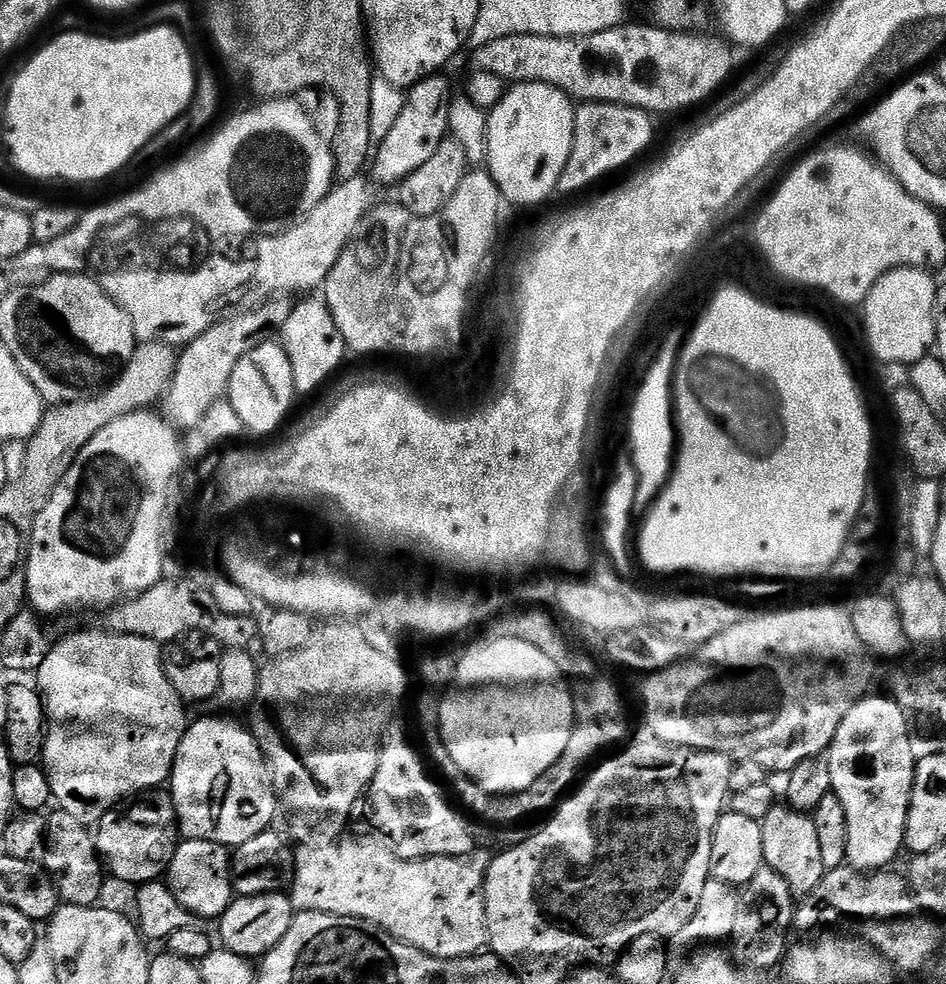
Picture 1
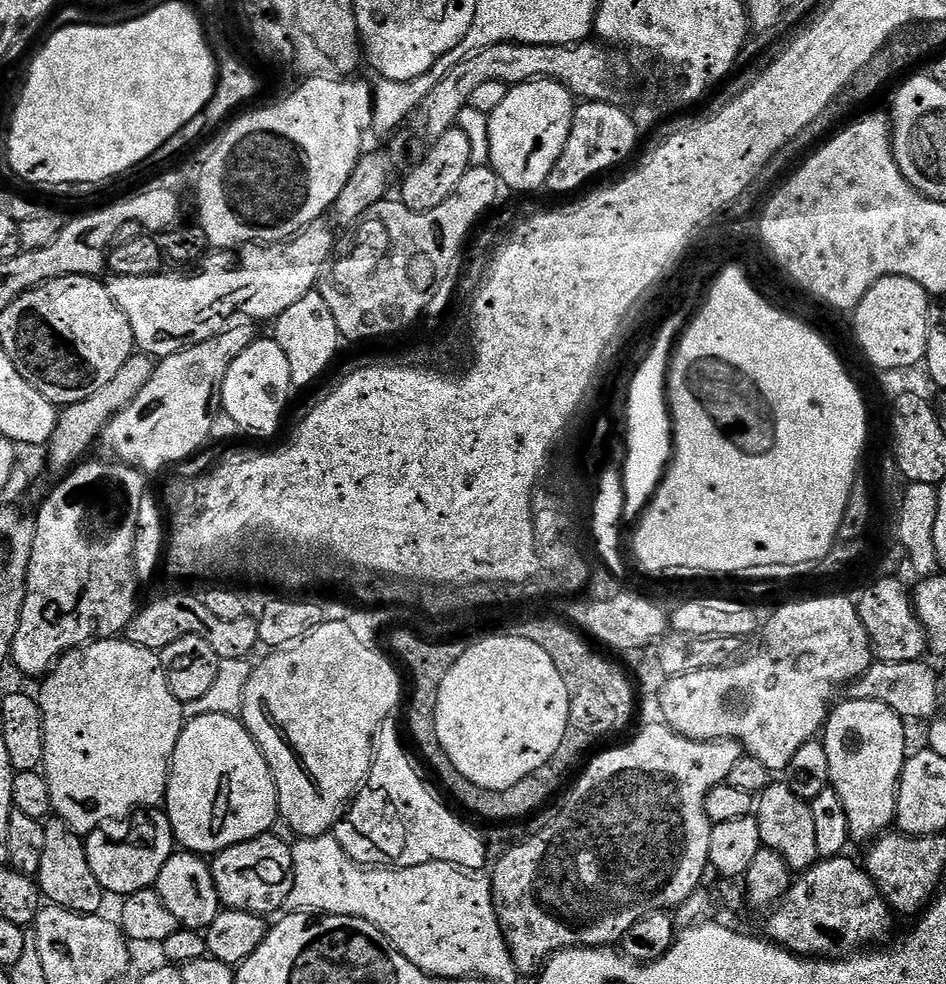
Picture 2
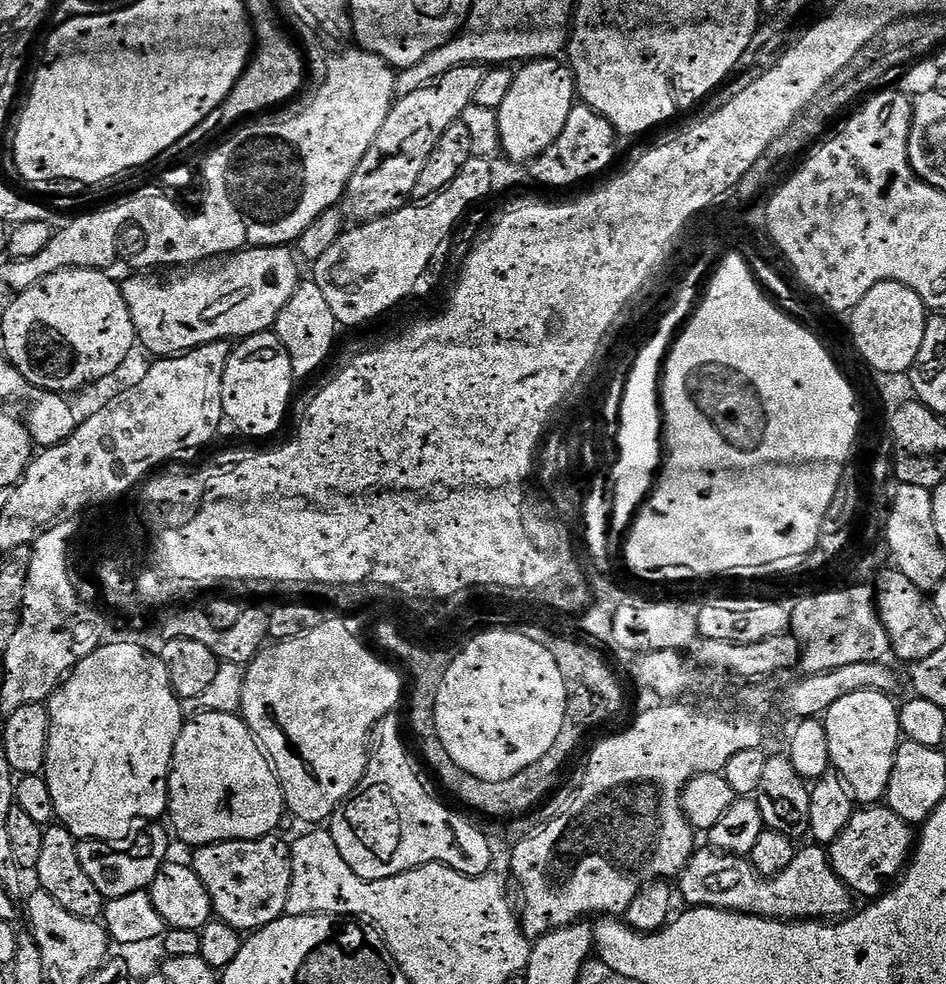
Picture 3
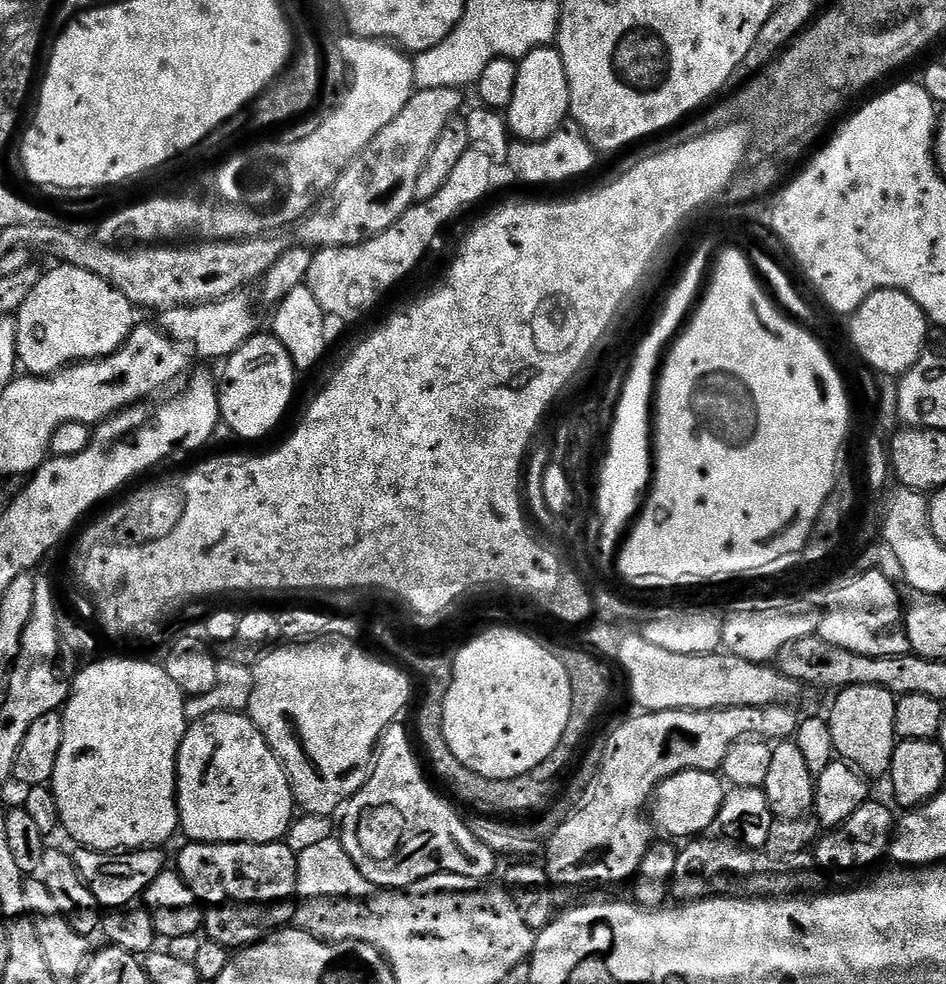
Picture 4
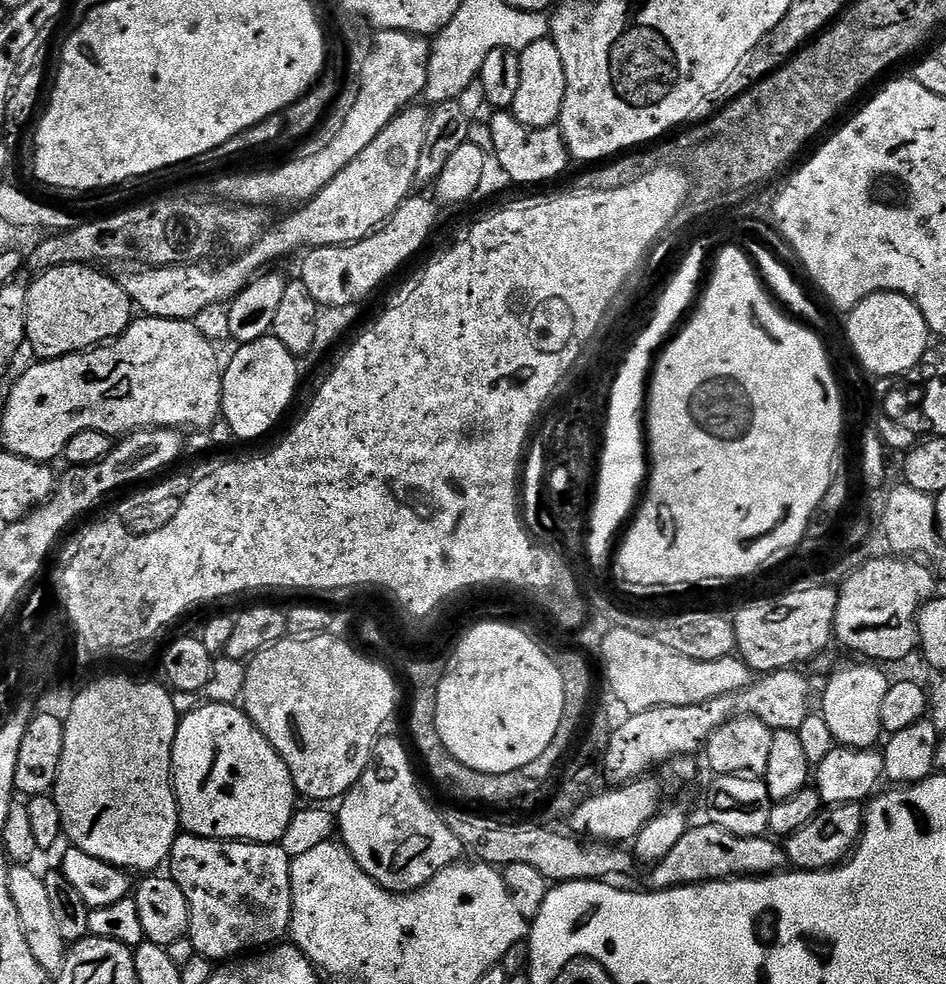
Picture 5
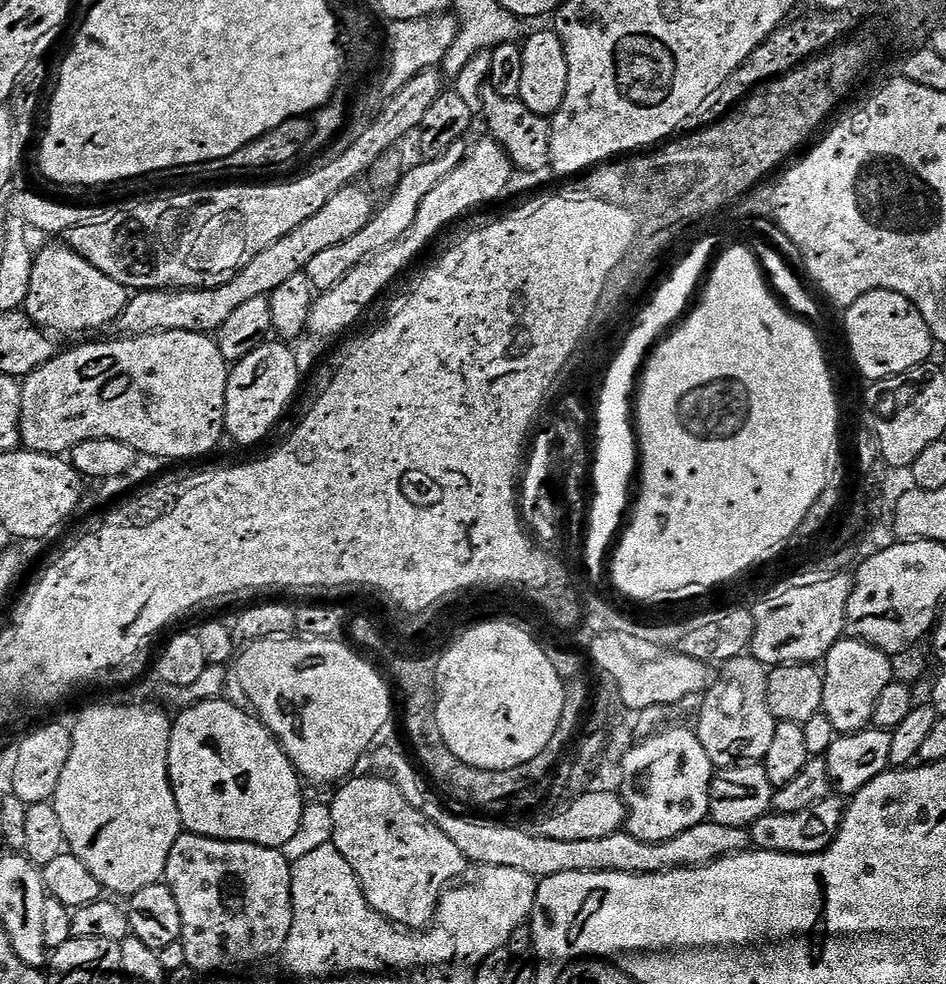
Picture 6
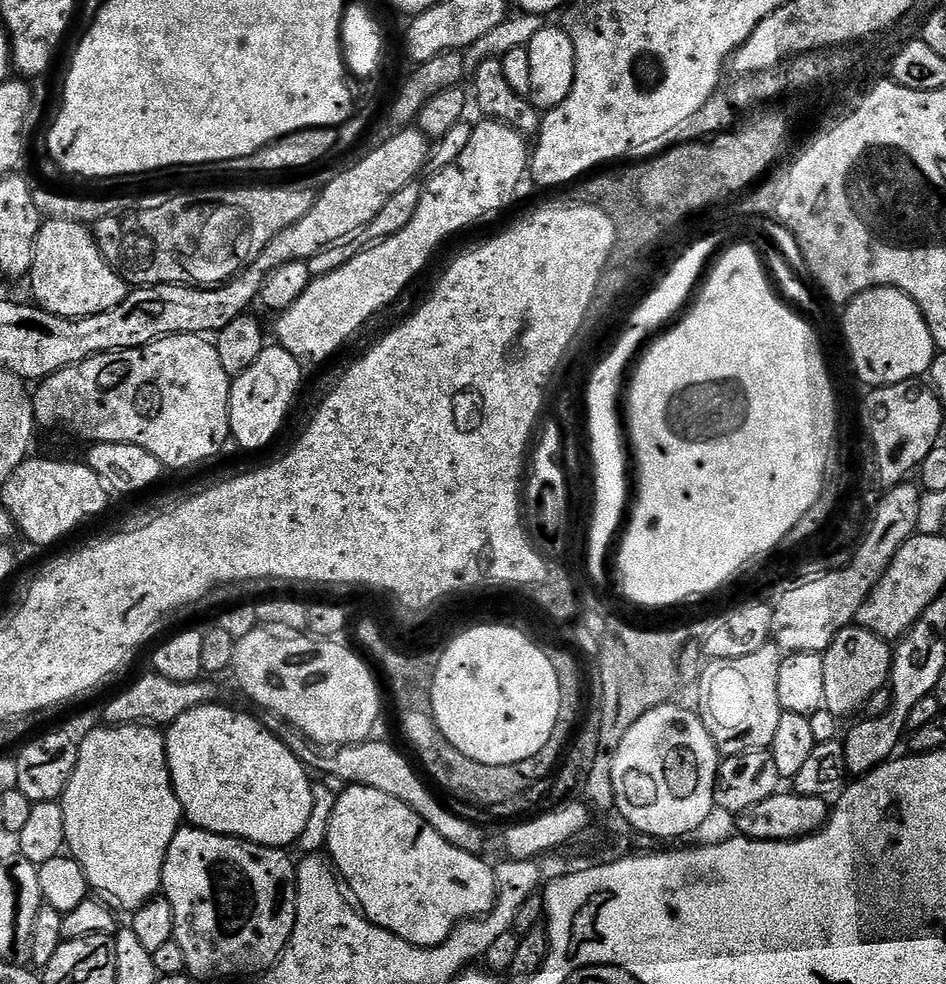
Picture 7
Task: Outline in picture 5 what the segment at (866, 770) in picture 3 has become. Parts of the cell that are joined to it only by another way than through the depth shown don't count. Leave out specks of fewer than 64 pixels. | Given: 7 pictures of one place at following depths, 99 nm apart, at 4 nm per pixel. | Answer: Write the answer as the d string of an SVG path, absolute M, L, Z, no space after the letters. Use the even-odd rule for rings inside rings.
M872 662L860 663L864 664L848 664L845 668L837 667L827 677L829 680L824 688L822 715L826 726L830 726L830 734L836 739L837 745L846 748L875 749L881 743L884 732L882 702L886 699L890 678L880 669L883 667Z

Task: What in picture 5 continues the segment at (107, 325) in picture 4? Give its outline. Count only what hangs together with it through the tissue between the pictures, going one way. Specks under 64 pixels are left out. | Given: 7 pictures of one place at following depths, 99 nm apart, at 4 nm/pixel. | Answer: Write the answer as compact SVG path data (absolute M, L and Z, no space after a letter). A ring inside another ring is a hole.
M63 264L41 272L33 284L27 285L28 301L26 302L26 337L27 347L32 347L37 361L57 360L75 352L86 352L102 344L107 344L121 336L134 319L134 305L126 294L119 279L111 280L104 272L95 272L95 267L87 264Z

